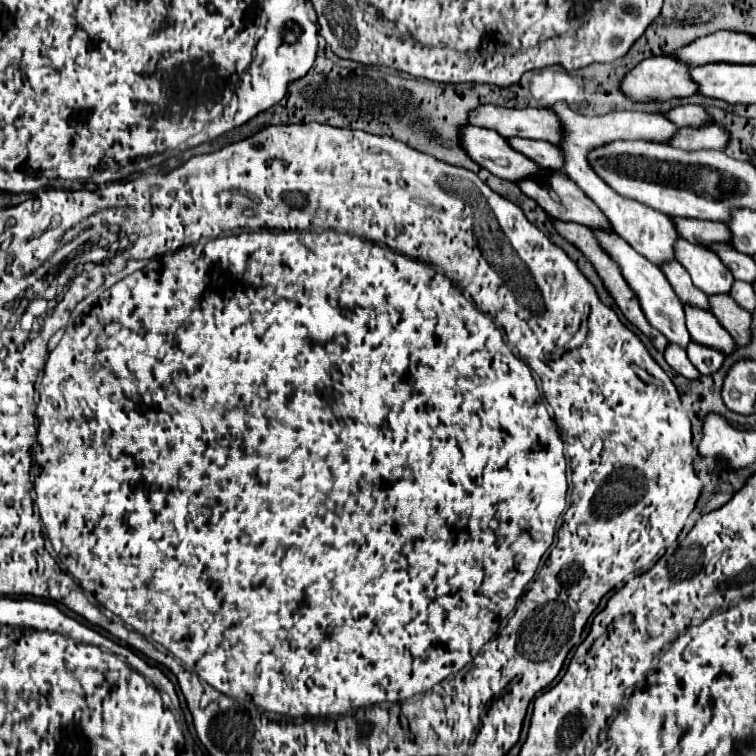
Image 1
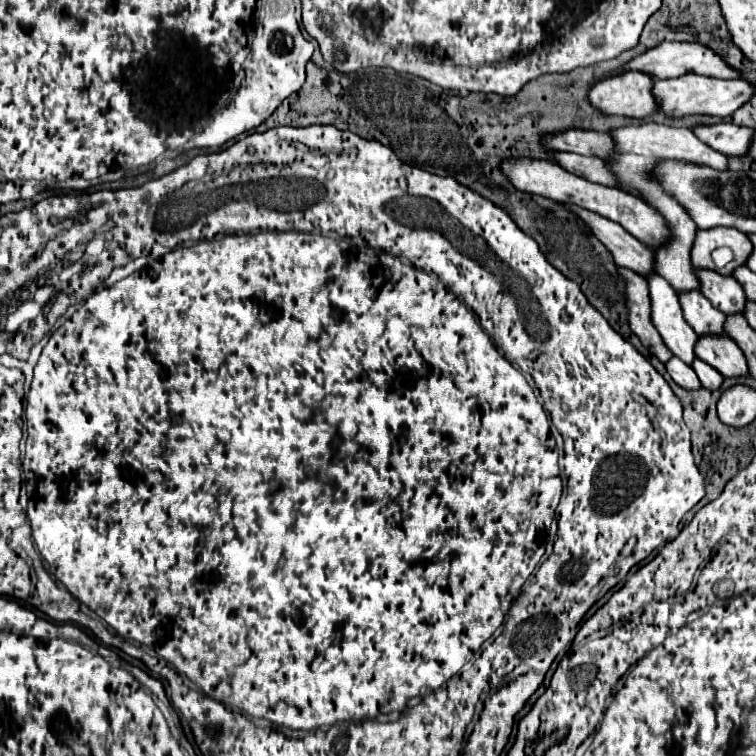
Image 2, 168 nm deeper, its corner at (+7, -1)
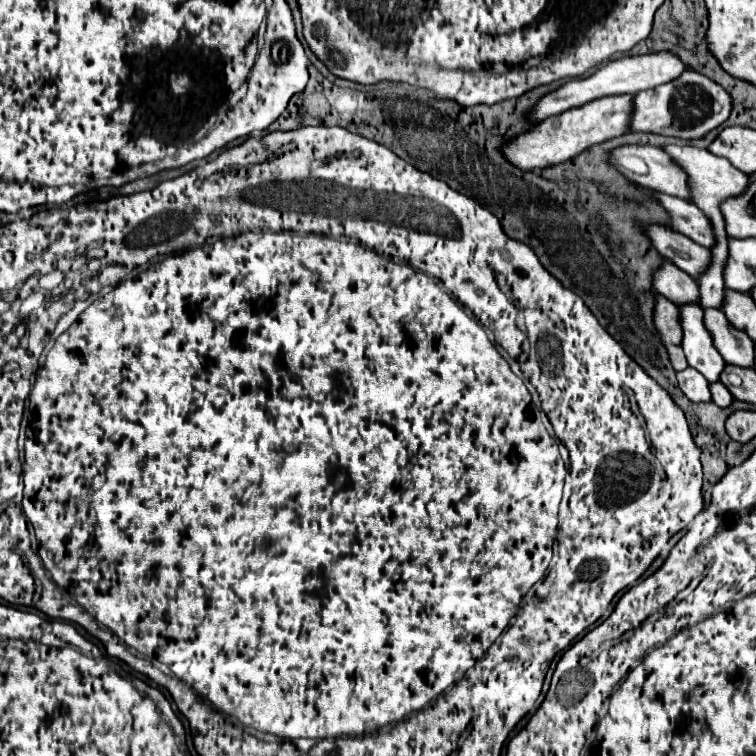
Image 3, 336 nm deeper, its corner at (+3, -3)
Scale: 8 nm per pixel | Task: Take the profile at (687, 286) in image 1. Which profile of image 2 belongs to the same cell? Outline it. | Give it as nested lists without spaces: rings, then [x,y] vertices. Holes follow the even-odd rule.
[[[680,292],[680,304],[686,322],[694,328],[698,336],[726,336],[724,322],[726,316],[716,310],[702,292]]]

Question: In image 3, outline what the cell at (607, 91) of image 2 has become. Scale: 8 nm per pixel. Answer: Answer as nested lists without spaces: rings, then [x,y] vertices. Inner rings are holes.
[[[634,94],[596,98],[584,106],[542,120],[536,128],[532,128],[532,132],[526,132],[524,136],[518,136],[510,144],[506,144],[504,154],[508,156],[508,160],[512,160],[512,164],[516,164],[522,170],[540,170],[552,164],[560,164],[592,144],[626,134],[630,128],[628,124],[632,124],[632,110]]]

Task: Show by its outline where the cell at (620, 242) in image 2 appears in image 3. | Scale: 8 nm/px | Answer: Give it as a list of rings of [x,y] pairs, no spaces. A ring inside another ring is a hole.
[[[664,260],[660,268],[652,272],[652,288],[672,300],[674,304],[682,304],[684,300],[688,302],[698,302],[698,284],[692,276],[682,272],[678,266],[672,262]]]

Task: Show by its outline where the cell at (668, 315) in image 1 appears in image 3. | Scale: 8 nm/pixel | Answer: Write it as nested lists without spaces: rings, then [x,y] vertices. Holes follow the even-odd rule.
[[[694,302],[678,304],[680,310],[680,326],[682,326],[682,350],[692,368],[696,368],[708,382],[716,382],[722,368],[724,358],[716,352],[712,338],[708,336],[702,324],[702,308]]]

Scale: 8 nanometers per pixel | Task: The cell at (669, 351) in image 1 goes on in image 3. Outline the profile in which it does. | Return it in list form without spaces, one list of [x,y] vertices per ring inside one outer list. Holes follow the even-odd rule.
[[[686,368],[686,370],[678,372],[678,384],[680,384],[680,390],[692,402],[708,402],[710,400],[708,380],[704,382],[704,376],[700,372],[696,372],[694,368]]]

